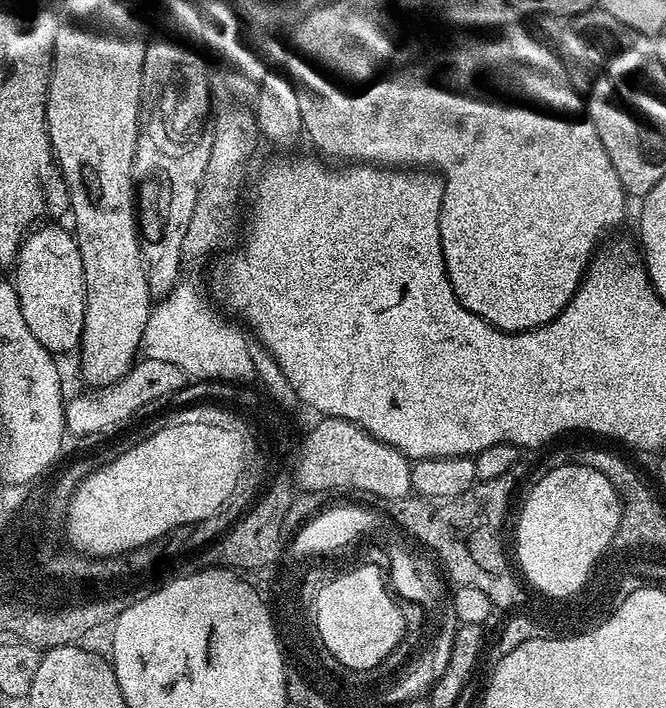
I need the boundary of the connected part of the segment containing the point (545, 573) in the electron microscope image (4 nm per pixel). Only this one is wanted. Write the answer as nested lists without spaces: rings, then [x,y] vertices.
[[[573,462],[550,469],[529,490],[516,524],[514,560],[518,568],[528,570],[528,577],[540,588],[547,592],[574,591],[586,568],[591,566],[592,556],[612,536],[617,504],[608,482],[598,470]]]

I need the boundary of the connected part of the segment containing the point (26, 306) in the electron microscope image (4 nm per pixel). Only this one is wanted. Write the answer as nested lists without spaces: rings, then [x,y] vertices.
[[[67,227],[39,228],[24,237],[24,244],[14,265],[14,283],[22,318],[26,318],[30,334],[34,334],[38,342],[42,342],[47,352],[75,353],[82,338],[88,297],[82,270],[82,254],[76,245],[75,235]]]

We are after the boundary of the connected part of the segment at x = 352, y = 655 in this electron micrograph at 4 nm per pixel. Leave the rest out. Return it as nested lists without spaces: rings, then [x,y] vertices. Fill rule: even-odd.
[[[364,564],[361,568],[352,568],[341,576],[336,576],[324,582],[316,595],[317,628],[326,649],[344,667],[354,671],[368,672],[382,663],[390,654],[400,639],[406,636],[406,617],[399,603],[395,604],[393,593],[386,583],[386,576],[372,564]]]

